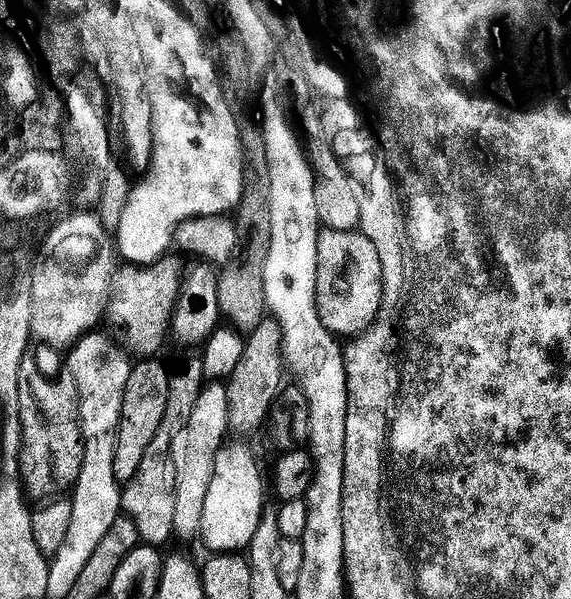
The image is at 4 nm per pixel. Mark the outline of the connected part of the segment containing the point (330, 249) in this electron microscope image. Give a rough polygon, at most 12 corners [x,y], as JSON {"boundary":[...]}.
{"boundary":[[322,228],[315,309],[361,337],[382,305],[382,261],[363,233]]}

